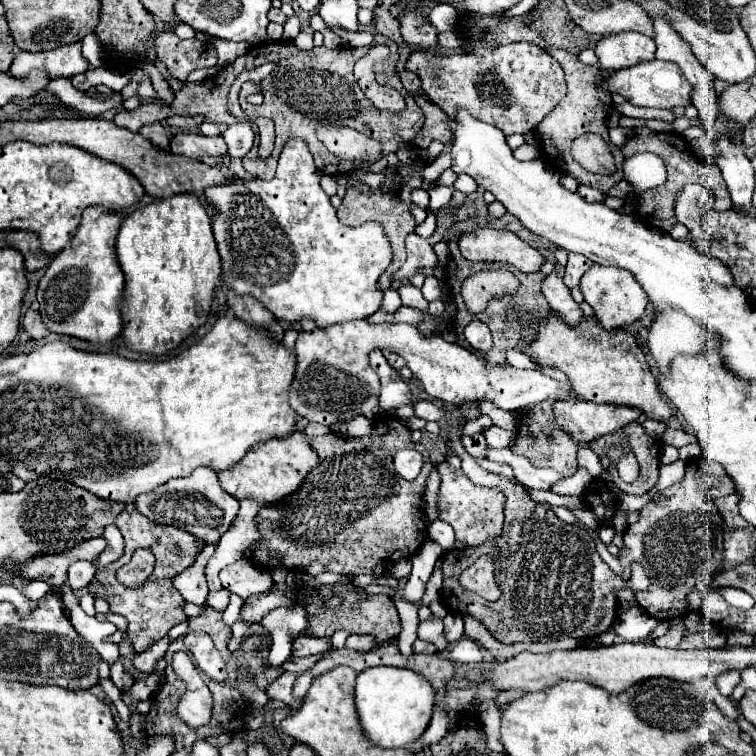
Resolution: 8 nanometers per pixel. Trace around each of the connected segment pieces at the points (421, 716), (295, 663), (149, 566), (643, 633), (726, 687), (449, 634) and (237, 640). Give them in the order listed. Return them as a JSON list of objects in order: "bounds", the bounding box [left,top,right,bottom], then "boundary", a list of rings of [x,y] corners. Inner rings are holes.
[{"bounds":[355,666,433,748],"boundary":[[[377,666],[357,674],[355,712],[363,736],[381,748],[405,748],[417,740],[429,726],[433,714],[433,688],[407,668]]]},{"bounds":[283,652,327,674],"boundary":[[[321,652],[321,654],[317,654],[317,656],[307,656],[307,658],[291,656],[283,666],[285,666],[285,670],[289,670],[289,672],[297,672],[297,674],[301,674],[303,670],[313,668],[313,664],[317,664],[315,660],[321,660],[321,658],[323,658],[323,654],[327,654],[327,652]]]},{"bounds":[117,548,153,588],"boundary":[[[139,548],[133,552],[133,557],[129,564],[119,568],[117,580],[121,584],[130,588],[137,588],[149,578],[153,572],[153,554],[149,549]]]},{"bounds":[613,606,657,642],"boundary":[[[633,606],[625,614],[619,614],[613,624],[613,630],[627,642],[651,638],[651,632],[657,626],[657,620],[653,620],[653,616],[649,616],[645,610],[635,610],[635,608],[637,606]]]},{"bounds":[717,672,739,696],"boundary":[[[725,672],[723,676],[717,676],[717,690],[723,694],[723,696],[731,696],[731,690],[739,684],[739,672]]]},{"bounds":[443,614,463,644],"boundary":[[[447,614],[443,620],[443,636],[449,644],[457,642],[459,638],[463,638],[463,618],[459,614]]]},{"bounds":[227,620,251,652],"boundary":[[[237,620],[237,622],[231,626],[231,630],[233,630],[233,636],[231,636],[231,640],[229,640],[229,646],[227,646],[231,652],[235,652],[235,650],[239,648],[239,644],[241,644],[243,636],[247,636],[249,628],[251,628],[251,624],[249,624],[247,620]]]}]

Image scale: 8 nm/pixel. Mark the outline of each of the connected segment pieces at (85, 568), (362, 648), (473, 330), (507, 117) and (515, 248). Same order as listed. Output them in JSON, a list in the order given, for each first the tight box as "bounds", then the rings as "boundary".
[{"bounds":[67,560,95,590],"boundary":[[[81,560],[81,562],[71,564],[71,568],[69,568],[69,580],[67,582],[69,582],[69,586],[73,590],[81,590],[83,586],[87,586],[93,580],[93,576],[95,576],[95,566],[91,562]]]},{"bounds":[345,634,373,652],"boundary":[[[351,634],[345,642],[347,648],[353,648],[353,650],[359,650],[359,652],[369,652],[373,648],[373,638],[371,636],[357,636],[357,634]]]},{"bounds":[465,318,493,356],"boundary":[[[479,318],[471,320],[467,326],[465,326],[465,338],[467,342],[471,344],[473,350],[479,350],[479,354],[487,356],[487,352],[491,350],[493,346],[493,340],[491,340],[491,330],[485,322],[481,322]]]},{"bounds":[407,42,565,136],"boundary":[[[515,42],[505,46],[481,46],[477,52],[455,52],[451,56],[437,54],[431,50],[413,50],[407,62],[407,70],[413,70],[421,78],[421,94],[437,104],[449,118],[455,116],[455,110],[467,110],[473,118],[497,126],[505,136],[509,134],[527,134],[539,120],[543,120],[549,110],[565,96],[565,78],[561,66],[539,46],[529,42]]]},{"bounds":[459,228,545,272],"boundary":[[[479,228],[459,238],[461,254],[471,262],[511,264],[521,272],[539,272],[545,258],[509,230]]]}]

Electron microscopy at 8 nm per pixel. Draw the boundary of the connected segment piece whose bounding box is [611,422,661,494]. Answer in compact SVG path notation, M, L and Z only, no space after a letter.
M639 422L627 424L623 428L623 434L627 436L627 444L633 450L633 454L635 454L639 466L641 466L641 472L639 472L639 478L631 484L623 482L617 476L615 470L611 470L611 478L627 494L645 494L655 486L655 482L659 478L659 450L661 450L661 444L657 440L653 440L651 436L647 436L645 430L639 426Z

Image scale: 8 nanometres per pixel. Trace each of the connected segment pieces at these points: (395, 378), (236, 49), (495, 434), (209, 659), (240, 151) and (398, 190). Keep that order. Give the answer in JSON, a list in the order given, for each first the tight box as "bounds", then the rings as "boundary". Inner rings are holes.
[{"bounds":[369,350,413,410],"boundary":[[[373,350],[369,354],[369,364],[371,364],[371,368],[377,372],[377,376],[381,380],[379,408],[391,410],[391,408],[397,408],[397,406],[413,402],[413,396],[411,396],[411,390],[409,390],[407,382],[403,382],[399,372],[395,372],[387,364],[387,360],[381,354],[381,350]]]},{"bounds":[211,40,249,66],"boundary":[[[211,40],[217,54],[219,54],[219,64],[221,66],[227,66],[229,62],[233,62],[237,56],[245,54],[247,52],[247,46],[249,44],[241,44],[241,42],[221,42],[221,40]]]},{"bounds":[482,425,516,449],"boundary":[[[495,425],[484,430],[482,434],[490,447],[498,449],[510,447],[516,438],[515,432],[503,430]]]},{"bounds":[185,632,227,682],"boundary":[[[187,632],[185,646],[197,660],[199,668],[215,682],[227,682],[227,666],[213,640],[205,632]]]},{"bounds":[223,122,253,158],"boundary":[[[235,122],[229,126],[223,126],[223,140],[229,146],[231,158],[243,158],[251,146],[253,146],[253,130],[247,122]]]},{"bounds":[337,164,423,290],"boundary":[[[399,164],[397,168],[387,166],[385,180],[387,180],[387,186],[375,188],[373,196],[365,196],[365,194],[359,194],[355,190],[349,190],[337,209],[337,216],[339,216],[339,220],[343,224],[347,224],[347,226],[359,226],[359,224],[363,224],[367,220],[375,220],[375,222],[379,222],[383,226],[385,234],[389,236],[389,242],[391,242],[391,248],[393,248],[393,262],[389,264],[389,268],[379,278],[379,288],[381,290],[390,288],[393,272],[399,270],[403,266],[403,262],[405,262],[405,238],[407,238],[407,234],[415,232],[415,220],[413,220],[411,210],[409,210],[411,204],[413,204],[411,202],[411,190],[423,186],[421,176],[419,174],[411,174],[411,170],[405,164]]]}]

